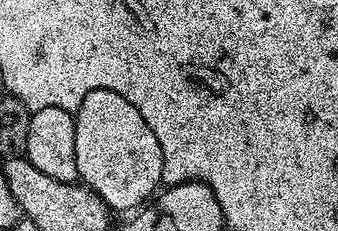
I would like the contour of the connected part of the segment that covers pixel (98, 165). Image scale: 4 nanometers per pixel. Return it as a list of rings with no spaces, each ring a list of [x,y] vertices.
[[[105,89],[90,91],[90,95],[86,95],[86,99],[82,99],[80,106],[74,110],[74,116],[74,159],[78,163],[79,180],[93,189],[107,203],[109,210],[139,210],[162,185],[162,147],[158,147],[158,139],[154,131],[150,131],[150,123],[138,115],[138,107],[134,107],[134,103],[126,103],[118,91]]]

